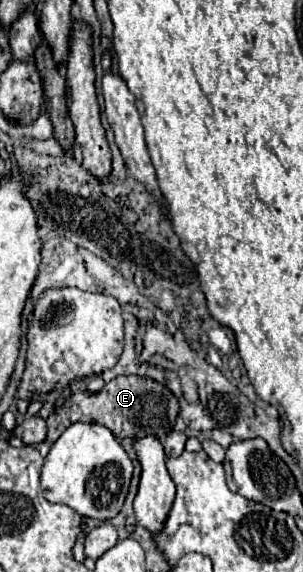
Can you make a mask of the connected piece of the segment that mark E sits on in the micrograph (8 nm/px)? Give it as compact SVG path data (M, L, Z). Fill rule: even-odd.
M117 376L111 382L105 384L105 388L101 392L75 392L61 408L57 408L49 418L47 418L47 442L55 442L61 432L73 424L73 422L99 422L103 426L107 426L117 438L143 438L147 434L157 436L161 442L165 440L165 436L175 428L175 422L179 418L179 400L175 394L171 394L169 388L165 388L163 384L159 384L153 378L143 378L143 376Z

